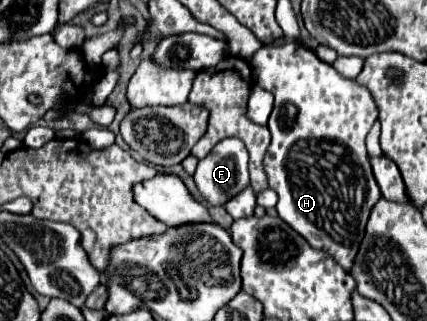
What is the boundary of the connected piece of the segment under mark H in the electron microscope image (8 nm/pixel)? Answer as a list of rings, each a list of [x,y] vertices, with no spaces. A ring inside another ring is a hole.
[[[289,41],[285,45],[263,45],[251,59],[251,71],[255,85],[275,95],[275,107],[269,117],[271,145],[265,153],[263,167],[269,187],[279,195],[277,213],[289,227],[307,239],[311,247],[327,251],[343,269],[349,271],[363,239],[369,213],[381,197],[365,149],[365,137],[371,125],[377,121],[379,113],[373,95],[355,79],[341,77],[301,41]]]

